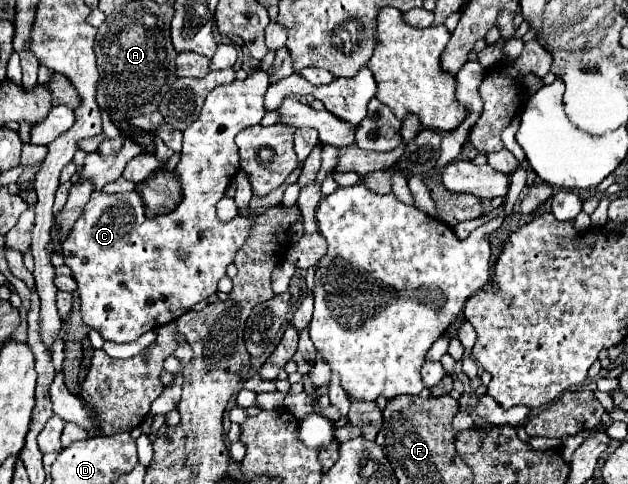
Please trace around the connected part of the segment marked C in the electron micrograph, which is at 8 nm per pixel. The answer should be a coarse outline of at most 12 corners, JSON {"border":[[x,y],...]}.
{"border":[[269,75],[183,131],[181,203],[93,191],[63,243],[83,321],[129,343],[217,291],[253,221],[221,223]]}

